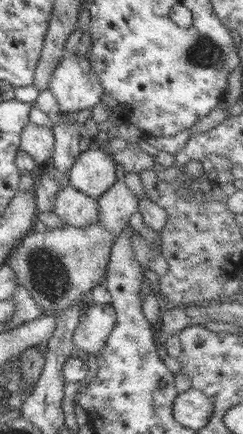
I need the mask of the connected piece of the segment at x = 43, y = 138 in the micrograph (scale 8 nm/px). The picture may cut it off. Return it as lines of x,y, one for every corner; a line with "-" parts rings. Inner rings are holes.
28,123
19,138
19,151
26,153
40,167
53,153
53,136
50,128

